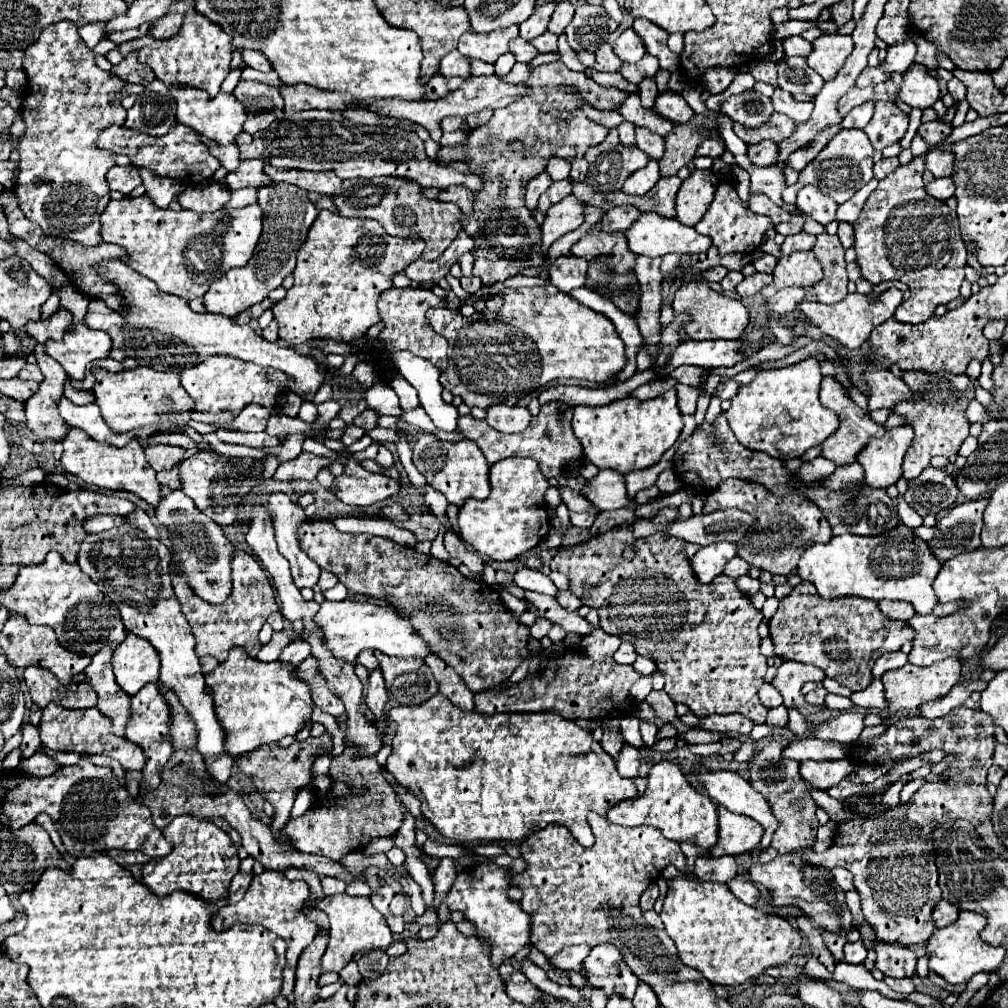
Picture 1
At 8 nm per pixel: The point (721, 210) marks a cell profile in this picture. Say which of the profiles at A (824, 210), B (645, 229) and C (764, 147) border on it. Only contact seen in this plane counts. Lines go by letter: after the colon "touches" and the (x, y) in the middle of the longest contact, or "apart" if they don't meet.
A: apart
B: touches (703, 234)
C: apart

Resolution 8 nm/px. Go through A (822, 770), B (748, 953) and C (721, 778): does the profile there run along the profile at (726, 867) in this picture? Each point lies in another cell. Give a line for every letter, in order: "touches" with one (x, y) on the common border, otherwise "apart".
A: apart
B: touches (707, 880)
C: apart

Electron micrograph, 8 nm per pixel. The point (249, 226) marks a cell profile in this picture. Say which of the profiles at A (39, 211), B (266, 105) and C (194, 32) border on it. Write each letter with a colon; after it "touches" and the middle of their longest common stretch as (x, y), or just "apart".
A: touches (100, 223)
B: apart
C: apart

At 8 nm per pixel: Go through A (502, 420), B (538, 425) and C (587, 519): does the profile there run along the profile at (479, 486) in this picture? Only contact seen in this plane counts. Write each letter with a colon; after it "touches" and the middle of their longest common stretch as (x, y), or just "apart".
A: apart
B: touches (480, 450)
C: apart

